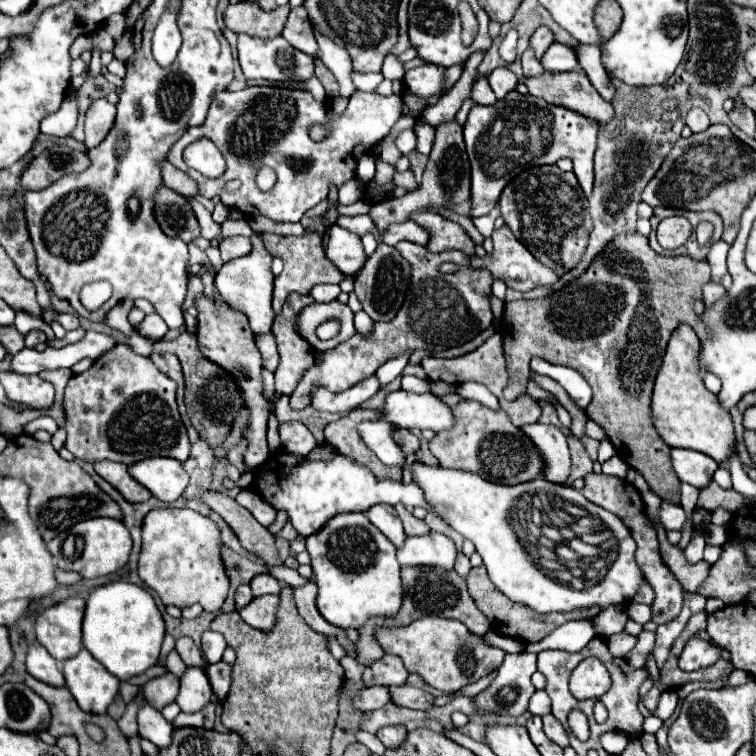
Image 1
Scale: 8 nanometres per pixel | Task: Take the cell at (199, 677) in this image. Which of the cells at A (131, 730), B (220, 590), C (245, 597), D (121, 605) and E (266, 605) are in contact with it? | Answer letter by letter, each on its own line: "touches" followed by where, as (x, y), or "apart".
A: apart
B: apart
C: apart
D: apart
E: apart

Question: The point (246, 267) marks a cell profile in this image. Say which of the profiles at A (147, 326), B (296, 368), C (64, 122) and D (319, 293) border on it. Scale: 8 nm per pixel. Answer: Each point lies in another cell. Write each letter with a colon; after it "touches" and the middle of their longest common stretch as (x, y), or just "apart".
A: apart
B: touches (272, 322)
C: apart
D: apart

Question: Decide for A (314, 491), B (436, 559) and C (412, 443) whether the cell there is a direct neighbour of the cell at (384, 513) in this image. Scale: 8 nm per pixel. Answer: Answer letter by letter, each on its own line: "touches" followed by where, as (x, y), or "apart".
A: touches (380, 502)
B: touches (402, 543)
C: apart

